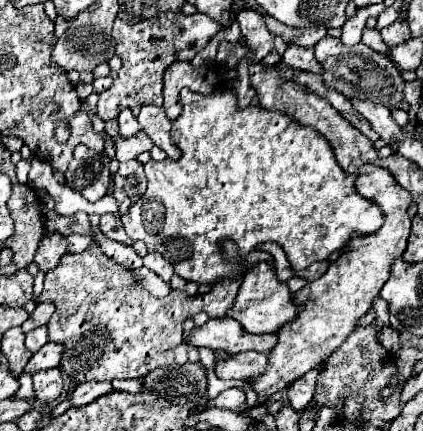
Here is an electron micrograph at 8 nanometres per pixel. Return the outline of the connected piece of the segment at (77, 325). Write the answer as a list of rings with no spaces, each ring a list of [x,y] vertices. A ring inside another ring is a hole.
[[[90,244],[82,254],[64,254],[58,266],[46,272],[44,290],[36,302],[52,302],[56,306],[56,312],[46,326],[50,340],[66,348],[58,366],[60,372],[74,384],[84,384],[90,380],[112,382],[124,378],[142,378],[156,368],[172,364],[174,348],[184,340],[184,320],[192,318],[198,312],[206,312],[210,318],[228,316],[228,310],[236,300],[238,286],[240,282],[232,282],[232,278],[226,278],[224,282],[216,282],[206,294],[188,296],[182,290],[172,290],[166,298],[154,298],[134,280],[134,276],[124,266],[108,258],[98,244]]]

